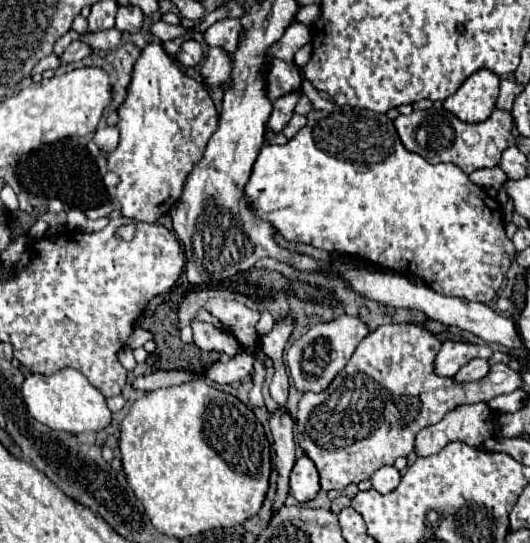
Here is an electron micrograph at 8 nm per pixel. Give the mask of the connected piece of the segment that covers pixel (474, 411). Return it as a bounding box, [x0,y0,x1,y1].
[414,402,496,457]

